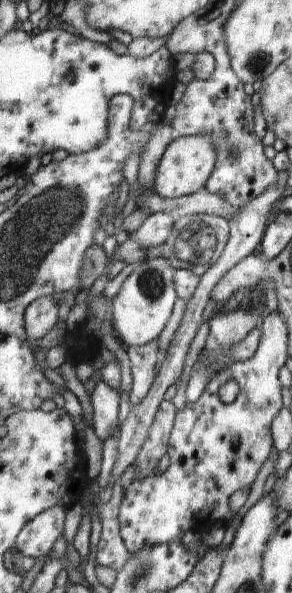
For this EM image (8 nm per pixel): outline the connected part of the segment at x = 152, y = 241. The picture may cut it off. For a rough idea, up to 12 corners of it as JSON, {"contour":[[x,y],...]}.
{"contour":[[150,213],[127,238],[142,248],[164,244],[174,218]]}

